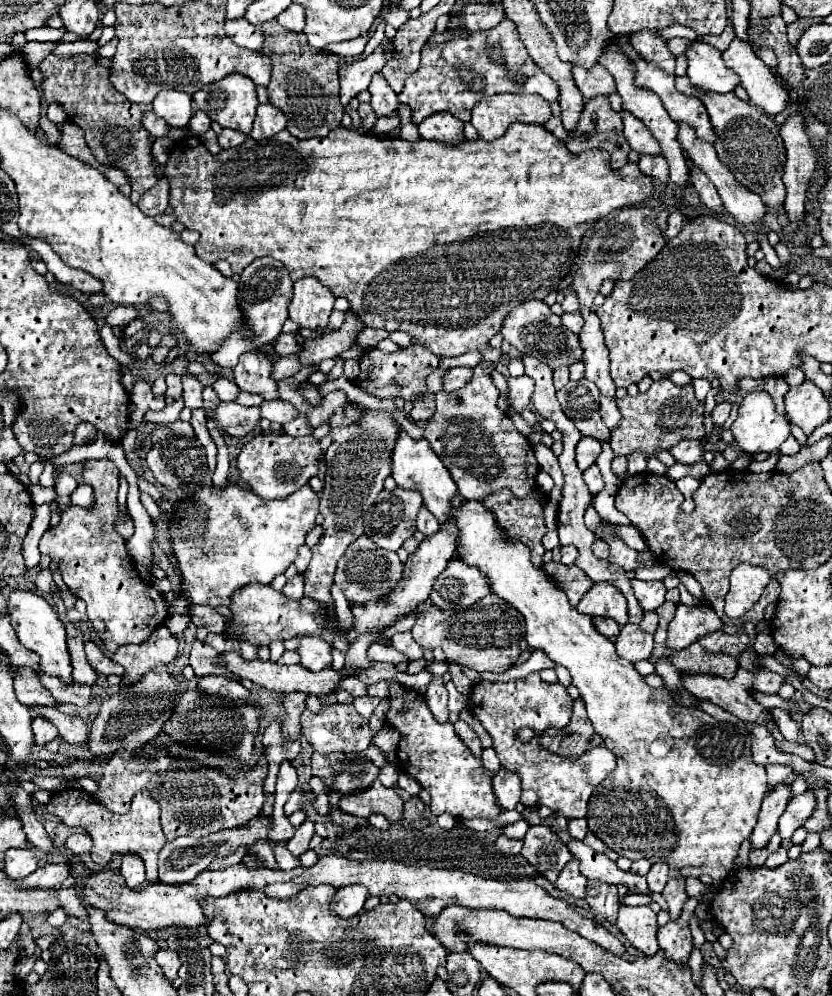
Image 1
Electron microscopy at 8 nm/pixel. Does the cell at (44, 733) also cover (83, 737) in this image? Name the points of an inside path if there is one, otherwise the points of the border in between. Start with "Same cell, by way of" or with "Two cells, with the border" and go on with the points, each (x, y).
Two cells, with the border (35, 715), (44, 716), (45, 718), (47, 718), (47, 720), (52, 721), (52, 723), (57, 727), (58, 735)

